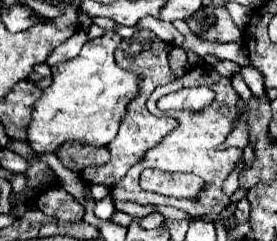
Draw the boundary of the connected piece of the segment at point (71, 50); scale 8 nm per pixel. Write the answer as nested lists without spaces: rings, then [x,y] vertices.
[[[81,27],[79,31],[69,37],[61,47],[55,47],[55,51],[53,51],[51,57],[47,59],[47,63],[53,67],[53,65],[57,65],[57,63],[61,63],[61,61],[65,61],[65,59],[75,57],[75,55],[81,51],[81,47],[89,41],[87,34],[88,29]]]

